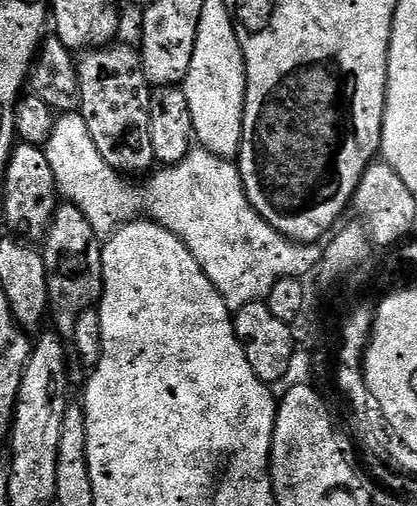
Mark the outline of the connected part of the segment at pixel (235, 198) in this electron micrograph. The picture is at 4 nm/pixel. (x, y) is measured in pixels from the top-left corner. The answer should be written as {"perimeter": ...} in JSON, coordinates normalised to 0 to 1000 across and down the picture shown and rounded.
{"perimeter":[[[185,219],[153,221],[129,237],[125,267],[108,292],[122,338],[132,344],[139,383],[192,413],[235,470],[264,468],[283,451],[345,423],[369,441],[384,441],[388,449],[420,460],[420,468],[429,468],[429,476],[448,484],[506,563],[516,563],[525,587],[535,587],[552,617],[564,619],[595,599],[643,593],[657,563],[688,547],[722,551],[770,528],[775,496],[760,480],[710,480],[705,472],[693,472],[640,445],[631,429],[621,429],[621,421],[597,403],[561,316],[537,314],[489,294],[465,294],[420,328],[369,336],[367,356],[350,370],[314,370],[293,356],[297,352],[288,340],[257,326],[211,261],[206,235]]]}

